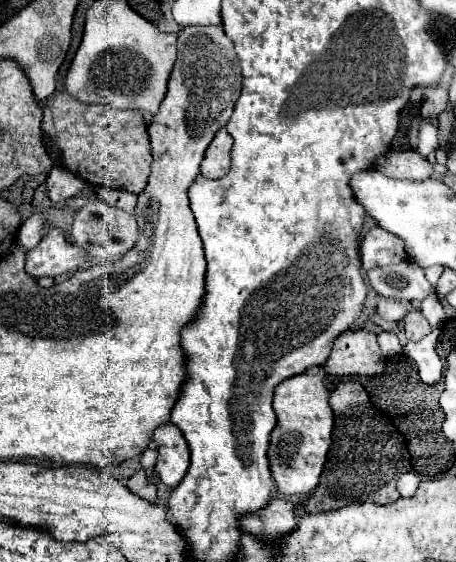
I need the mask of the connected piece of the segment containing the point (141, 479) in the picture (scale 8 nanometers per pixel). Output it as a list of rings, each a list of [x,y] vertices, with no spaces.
[[[140,469],[126,485],[134,495],[146,499],[146,501],[156,501],[156,485],[146,477],[144,469]]]

